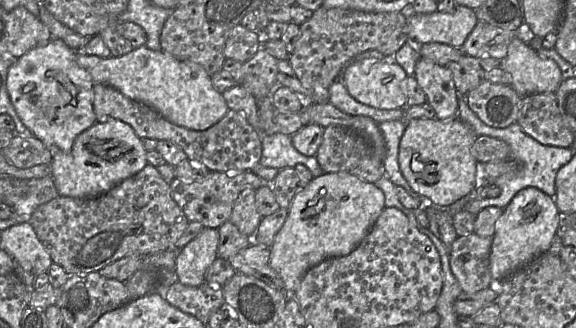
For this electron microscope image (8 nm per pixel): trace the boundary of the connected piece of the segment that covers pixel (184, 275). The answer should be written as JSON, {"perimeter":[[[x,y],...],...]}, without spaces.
{"perimeter":[[[217,229],[203,231],[176,255],[177,281],[189,287],[198,287],[205,281],[205,272],[218,257],[219,233]]]}

